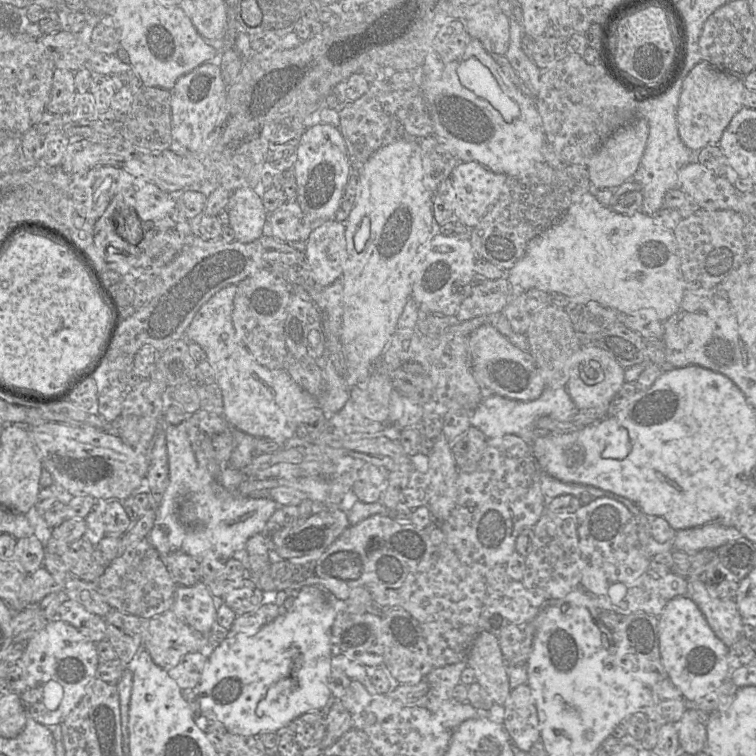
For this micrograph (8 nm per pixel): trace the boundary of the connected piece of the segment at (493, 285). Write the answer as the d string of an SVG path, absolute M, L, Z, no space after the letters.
M505 276L499 279L476 278L455 316L463 322L477 316L500 315L509 298L510 283Z

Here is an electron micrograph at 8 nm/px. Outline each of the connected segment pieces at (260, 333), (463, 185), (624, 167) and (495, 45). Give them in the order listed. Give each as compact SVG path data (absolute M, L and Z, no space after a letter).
M262 269L238 284L233 310L236 335L255 359L271 370L285 369L285 322L291 295L289 286L269 269Z
M458 162L450 179L455 191L454 218L473 228L498 201L507 176L494 173L477 162Z
M644 118L635 119L610 135L587 165L591 185L597 189L616 189L632 179L640 167L648 136L649 125Z
M486 6L464 23L471 38L479 40L488 53L506 54L510 40L509 18L497 6Z

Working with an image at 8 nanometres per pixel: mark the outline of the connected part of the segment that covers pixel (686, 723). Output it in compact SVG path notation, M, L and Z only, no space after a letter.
M687 709L678 723L680 752L697 754L703 751L706 744L706 721L699 713Z

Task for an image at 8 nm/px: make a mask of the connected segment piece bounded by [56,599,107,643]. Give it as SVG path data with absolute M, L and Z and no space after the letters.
M69 599L61 604L56 614L56 620L69 623L94 643L107 639L103 618L88 612L80 603Z

